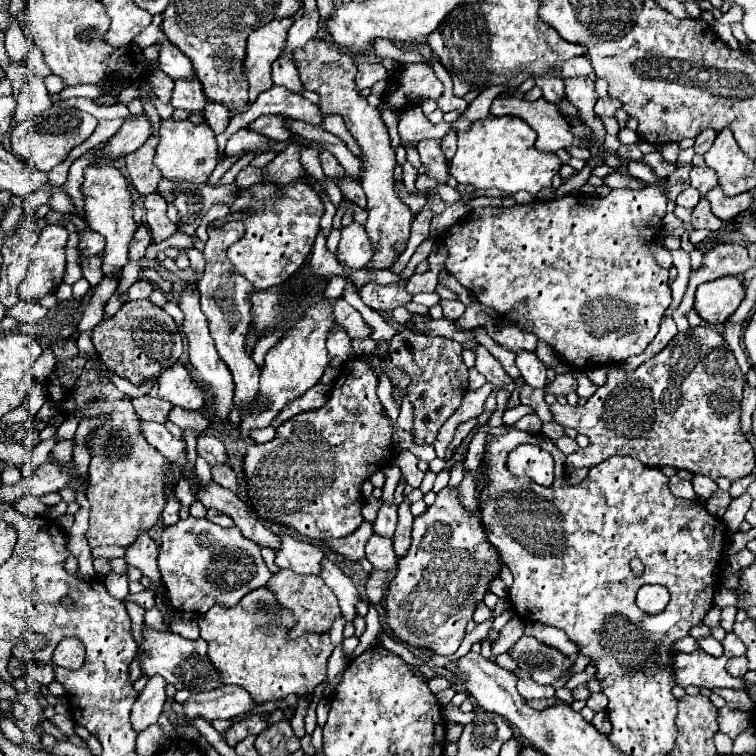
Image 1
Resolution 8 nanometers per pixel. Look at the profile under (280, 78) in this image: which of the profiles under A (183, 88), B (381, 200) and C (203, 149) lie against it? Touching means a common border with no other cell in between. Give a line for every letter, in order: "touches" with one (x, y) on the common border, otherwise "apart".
A: apart
B: touches (297, 71)
C: apart

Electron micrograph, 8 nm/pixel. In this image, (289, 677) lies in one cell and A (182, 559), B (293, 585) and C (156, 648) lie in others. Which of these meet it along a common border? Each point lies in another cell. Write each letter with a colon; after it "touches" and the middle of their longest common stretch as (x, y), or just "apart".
A: touches (232, 605)
B: touches (293, 619)
C: touches (211, 659)

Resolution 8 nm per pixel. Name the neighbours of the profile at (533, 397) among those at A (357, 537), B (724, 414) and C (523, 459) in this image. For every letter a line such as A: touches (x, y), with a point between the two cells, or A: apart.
A: apart
B: touches (551, 412)
C: apart

